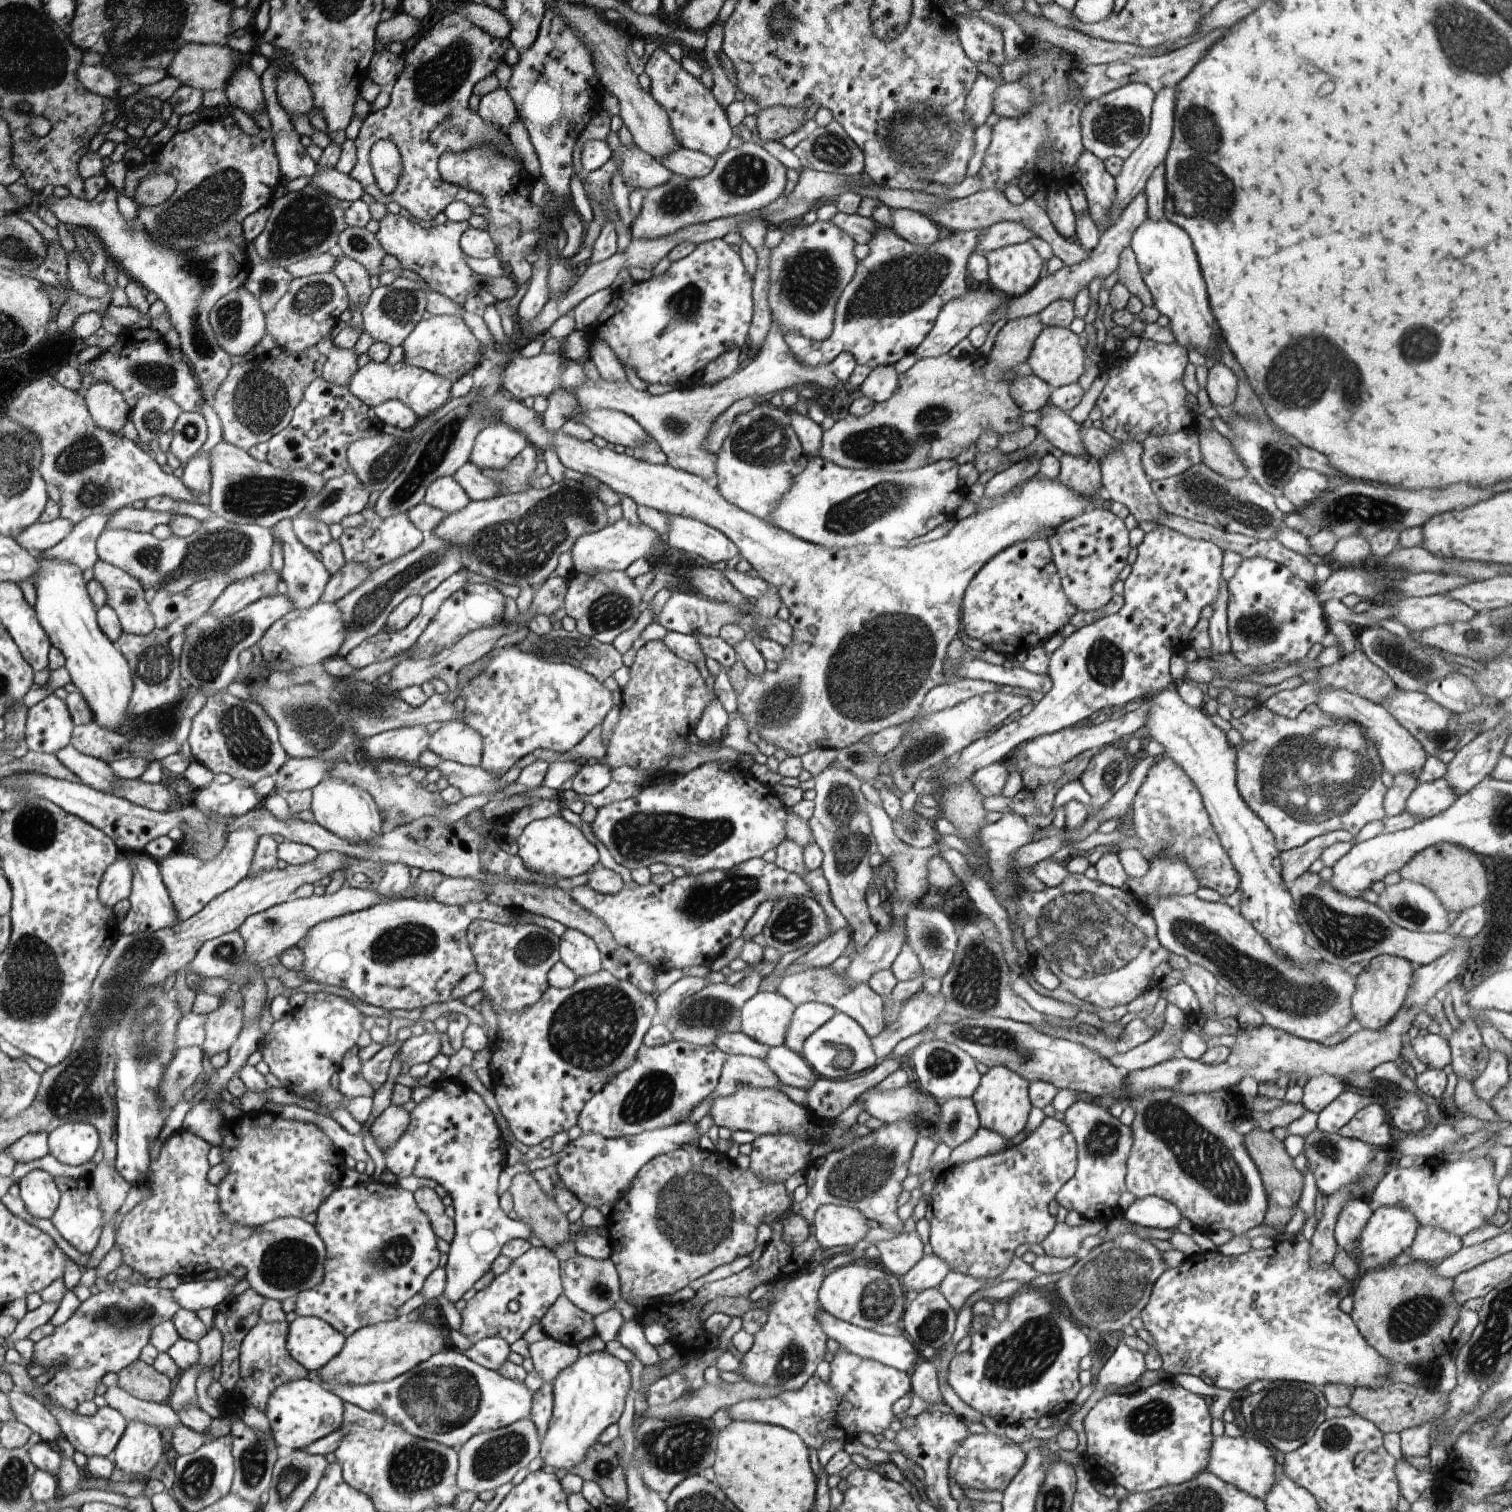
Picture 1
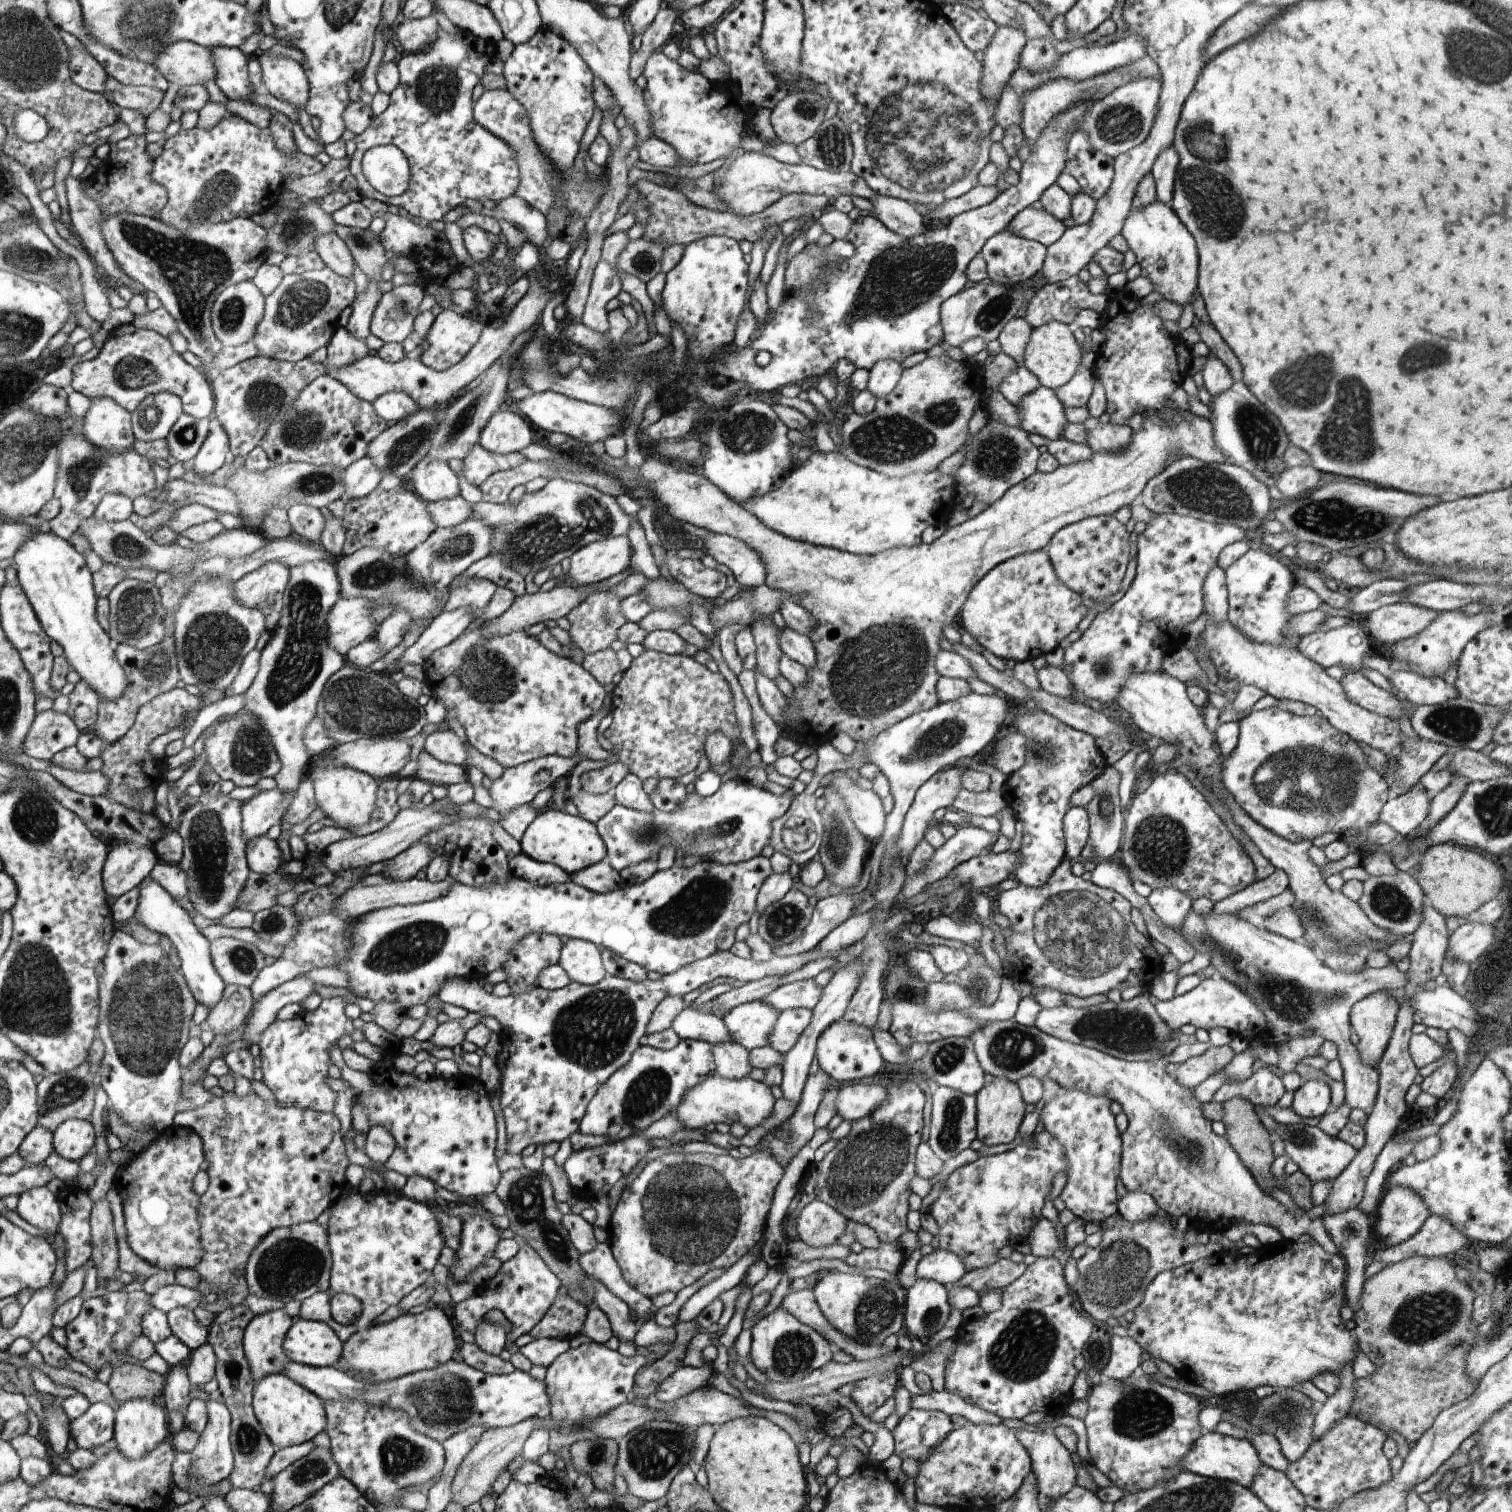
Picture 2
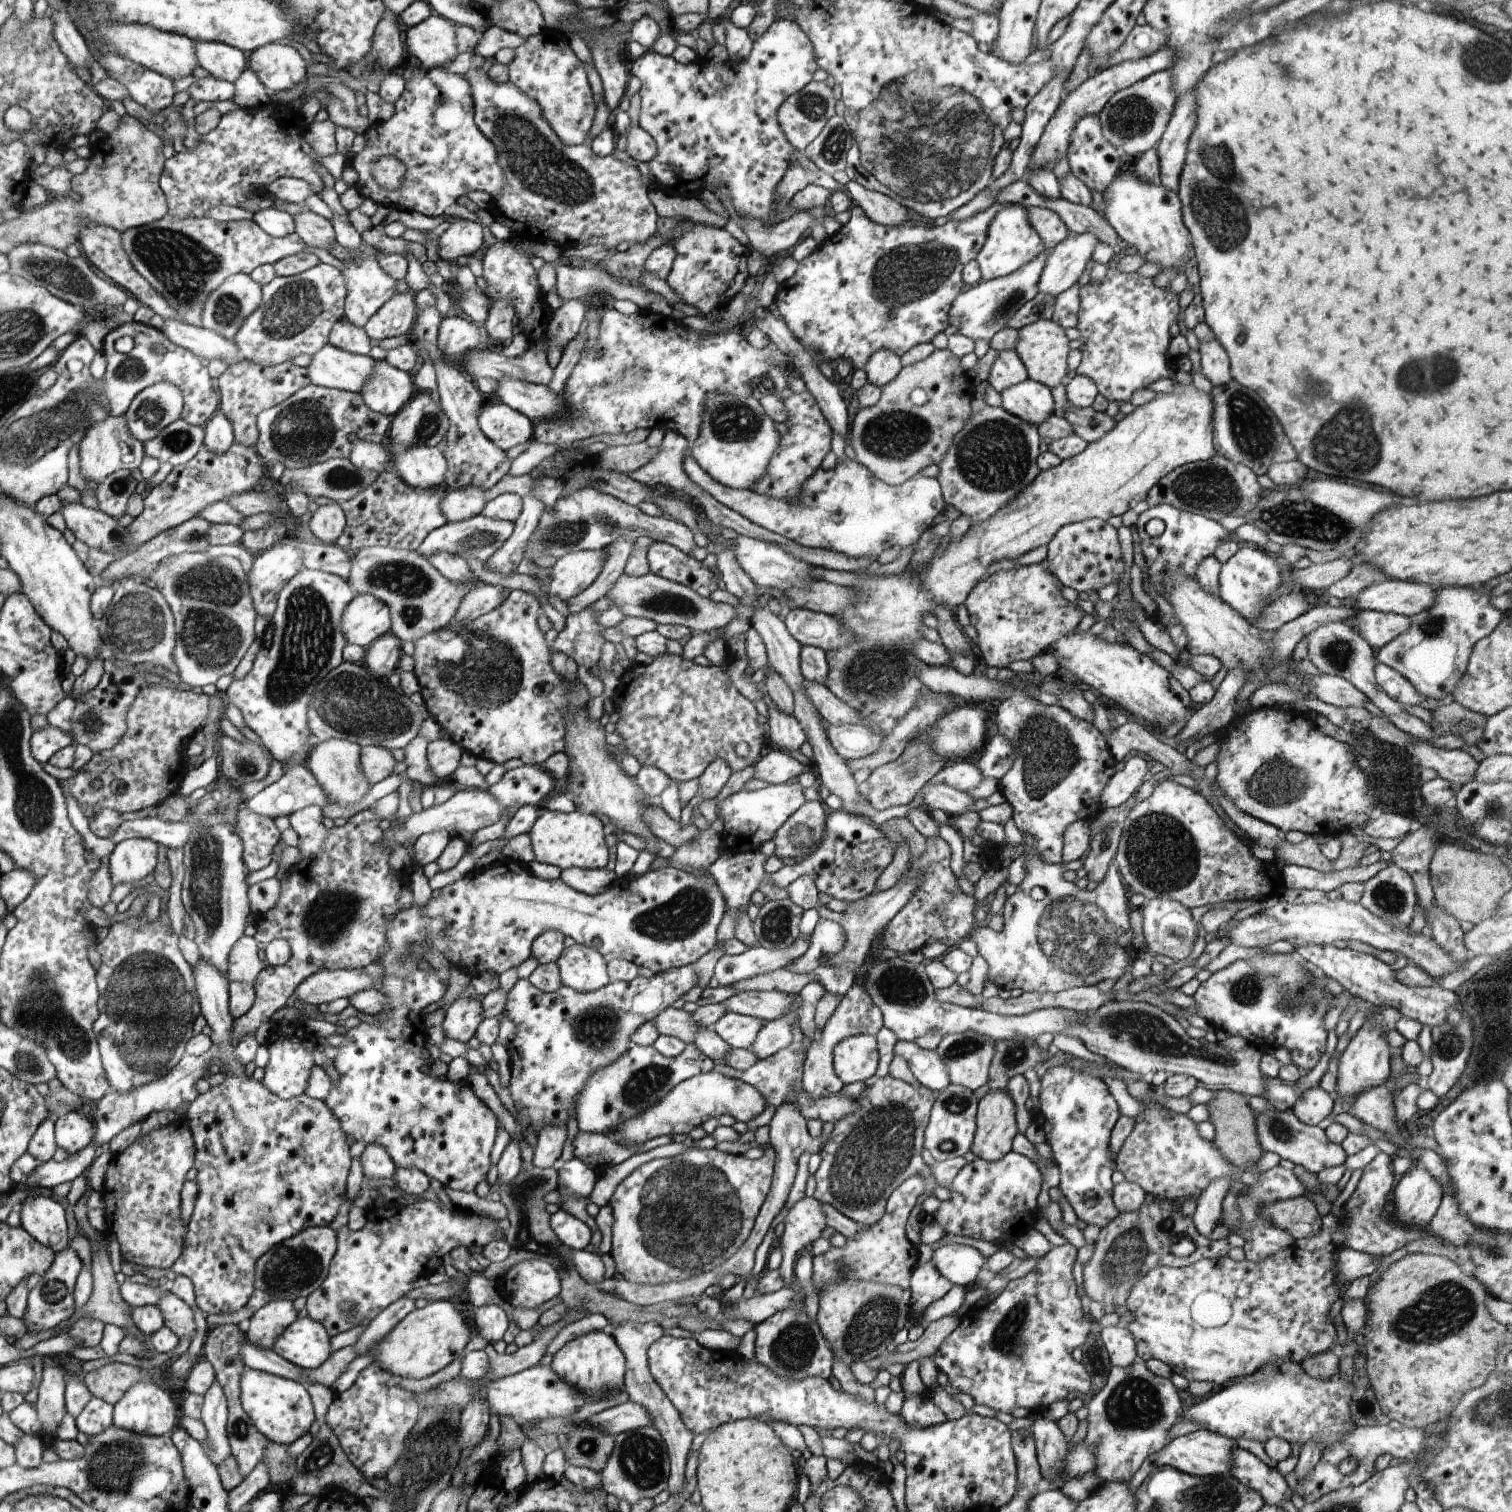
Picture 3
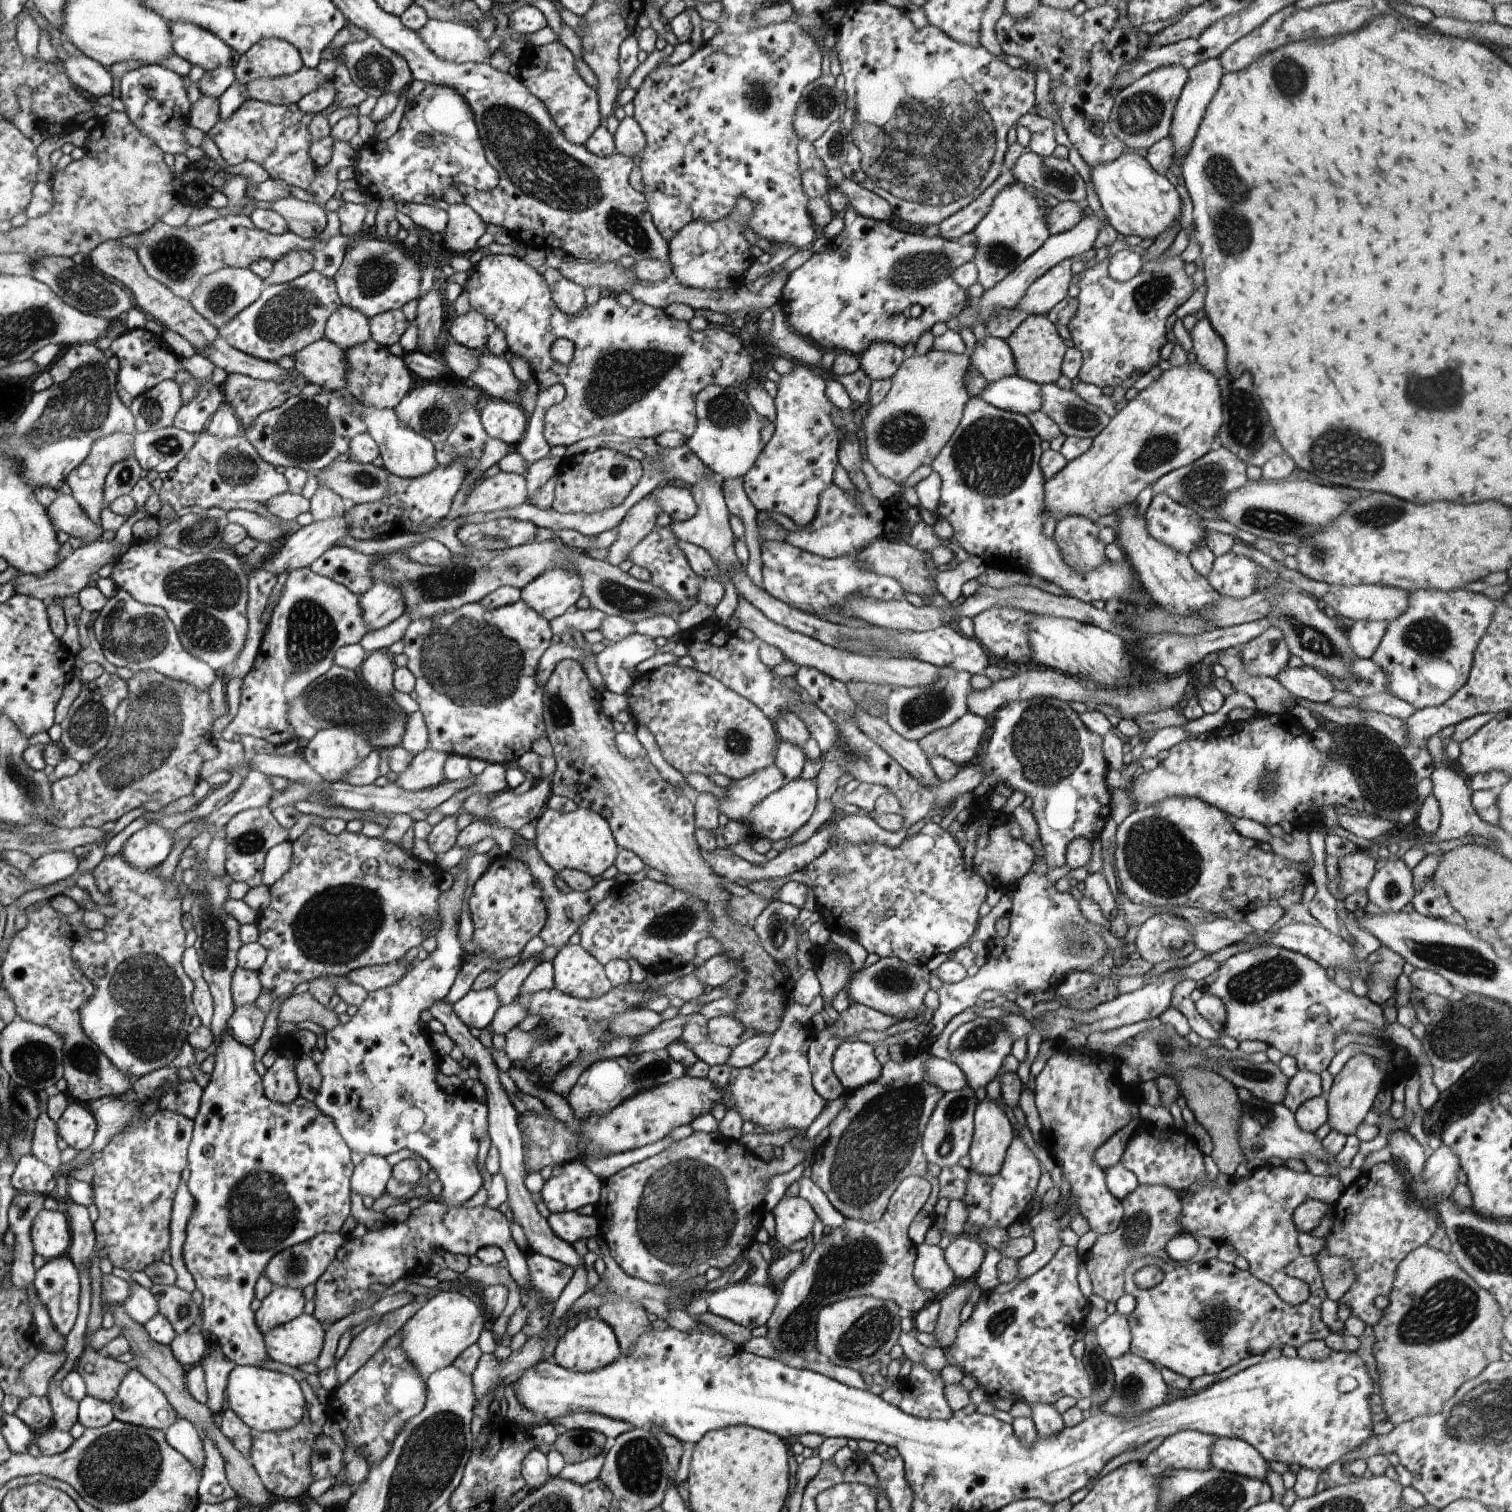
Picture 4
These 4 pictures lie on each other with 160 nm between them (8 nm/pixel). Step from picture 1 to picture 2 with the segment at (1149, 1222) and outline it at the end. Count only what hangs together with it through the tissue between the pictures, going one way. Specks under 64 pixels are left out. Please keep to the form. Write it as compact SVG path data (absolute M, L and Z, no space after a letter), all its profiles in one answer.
M1128 1191L1116 1204L1117 1213L1130 1223L1141 1222L1161 1213L1154 1198L1143 1191Z

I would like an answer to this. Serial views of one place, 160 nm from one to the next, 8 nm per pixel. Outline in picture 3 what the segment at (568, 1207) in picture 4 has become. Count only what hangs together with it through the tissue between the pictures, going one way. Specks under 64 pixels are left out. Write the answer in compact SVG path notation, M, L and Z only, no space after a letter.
M578 1157L567 1160L558 1174L558 1192L560 1187L564 1187L567 1193L584 1198L589 1198L598 1178L595 1168Z

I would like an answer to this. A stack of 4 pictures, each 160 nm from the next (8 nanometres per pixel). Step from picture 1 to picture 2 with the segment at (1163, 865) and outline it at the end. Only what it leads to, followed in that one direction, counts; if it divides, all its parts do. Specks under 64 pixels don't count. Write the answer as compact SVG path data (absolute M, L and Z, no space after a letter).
M1160 886L1151 890L1148 903L1159 920L1177 933L1182 922L1187 920L1187 912L1193 905L1193 899L1174 887Z

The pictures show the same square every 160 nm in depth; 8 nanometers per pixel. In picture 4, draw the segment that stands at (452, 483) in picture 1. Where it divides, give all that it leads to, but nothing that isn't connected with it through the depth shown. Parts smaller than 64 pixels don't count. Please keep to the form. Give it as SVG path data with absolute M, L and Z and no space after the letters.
M360 404L363 410L361 417L367 423L367 433L379 443L379 456L382 457L384 467L390 474L403 479L415 479L430 474L438 466L435 443L405 423L395 409Z

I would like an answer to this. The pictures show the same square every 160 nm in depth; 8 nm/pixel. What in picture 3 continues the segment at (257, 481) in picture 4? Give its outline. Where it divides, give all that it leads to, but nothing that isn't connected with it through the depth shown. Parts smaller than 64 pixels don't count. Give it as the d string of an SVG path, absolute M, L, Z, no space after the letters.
M234 442L225 453L219 455L202 445L194 458L173 467L165 481L144 494L143 511L127 526L127 544L116 551L90 549L86 568L92 576L100 577L111 562L142 548L146 541L162 531L173 529L198 516L205 506L229 500L232 495L254 491L263 474L266 475L266 464L253 447Z

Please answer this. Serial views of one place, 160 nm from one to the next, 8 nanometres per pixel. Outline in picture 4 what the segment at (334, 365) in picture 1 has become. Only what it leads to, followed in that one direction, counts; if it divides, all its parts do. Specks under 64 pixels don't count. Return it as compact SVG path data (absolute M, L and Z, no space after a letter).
M346 305L327 321L326 338L346 351L371 339L370 318Z

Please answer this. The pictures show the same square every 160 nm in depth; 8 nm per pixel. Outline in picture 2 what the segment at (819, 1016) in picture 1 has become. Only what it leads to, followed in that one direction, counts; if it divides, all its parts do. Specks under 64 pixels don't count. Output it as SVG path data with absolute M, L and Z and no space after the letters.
M806 1008L782 1011L771 1033L770 1048L774 1048L780 1054L788 1053L798 1042L802 1032L810 1025L812 1012L813 1010Z

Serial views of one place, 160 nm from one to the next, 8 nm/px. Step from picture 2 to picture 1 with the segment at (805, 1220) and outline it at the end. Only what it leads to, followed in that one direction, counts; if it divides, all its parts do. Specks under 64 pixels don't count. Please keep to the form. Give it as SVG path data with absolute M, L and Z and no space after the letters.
M853 1206L818 1207L810 1223L812 1239L824 1249L834 1248L834 1246L854 1246L870 1230L866 1220L861 1210Z

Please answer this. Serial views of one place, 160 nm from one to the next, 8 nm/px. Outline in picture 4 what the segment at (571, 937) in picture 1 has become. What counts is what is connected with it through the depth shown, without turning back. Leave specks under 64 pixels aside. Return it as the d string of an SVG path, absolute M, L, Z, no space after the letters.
M564 945L552 962L555 967L555 988L573 997L602 997L614 986L607 977L606 966L583 946Z

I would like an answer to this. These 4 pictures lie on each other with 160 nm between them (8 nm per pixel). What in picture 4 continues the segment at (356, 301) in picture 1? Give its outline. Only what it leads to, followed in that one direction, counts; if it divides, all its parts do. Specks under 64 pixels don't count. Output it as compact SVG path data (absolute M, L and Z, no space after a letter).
M292 196L274 201L272 209L286 220L288 230L304 238L318 236L326 226L326 214L319 204Z

